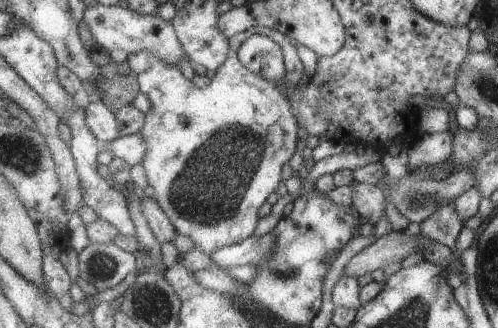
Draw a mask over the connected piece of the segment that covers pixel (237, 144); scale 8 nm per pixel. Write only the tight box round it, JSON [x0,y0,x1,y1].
[127,26,304,256]

